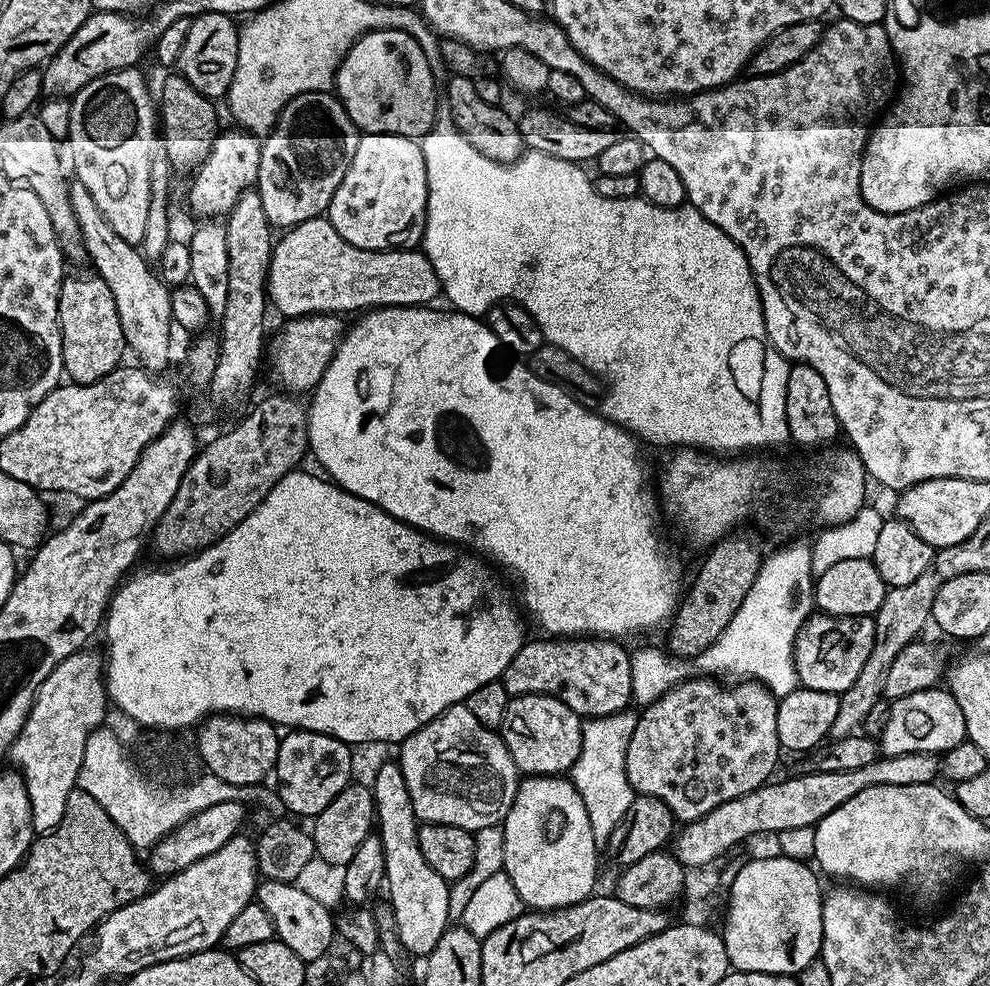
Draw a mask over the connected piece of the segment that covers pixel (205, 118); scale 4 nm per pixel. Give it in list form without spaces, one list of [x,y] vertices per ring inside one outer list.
[[[179,74],[168,76],[158,92],[158,124],[162,129],[162,149],[177,173],[191,173],[200,167],[211,152],[212,141],[218,133],[216,127],[217,105],[208,97],[198,94],[190,82]]]

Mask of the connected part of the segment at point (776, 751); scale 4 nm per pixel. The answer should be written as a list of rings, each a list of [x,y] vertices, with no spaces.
[[[704,679],[708,680],[684,680],[647,705],[637,715],[630,746],[626,746],[626,778],[633,793],[660,799],[680,822],[698,820],[722,802],[750,794],[750,790],[769,783],[782,755],[778,738],[778,700],[769,688],[755,680],[732,682],[729,688],[723,688],[712,681],[715,679]]]

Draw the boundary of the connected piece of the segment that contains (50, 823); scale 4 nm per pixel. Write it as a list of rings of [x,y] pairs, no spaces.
[[[81,650],[70,654],[42,682],[36,692],[36,701],[28,711],[24,723],[23,739],[28,739],[24,748],[24,768],[27,779],[30,781],[30,795],[32,798],[32,830],[33,833],[43,834],[50,832],[62,822],[62,814],[66,814],[66,798],[70,798],[72,789],[77,787],[76,779],[86,754],[86,742],[93,730],[105,723],[104,715],[110,709],[108,690],[106,687],[106,664],[96,652]]]

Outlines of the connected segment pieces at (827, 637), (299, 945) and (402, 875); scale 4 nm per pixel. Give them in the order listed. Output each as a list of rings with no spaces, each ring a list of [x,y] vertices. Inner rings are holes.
[[[809,615],[792,644],[797,681],[810,690],[837,694],[854,686],[858,674],[862,674],[862,666],[866,666],[866,658],[870,658],[875,625],[875,619],[870,616]]]
[[[264,880],[255,891],[255,899],[270,914],[276,931],[275,939],[280,940],[298,958],[309,962],[329,955],[328,947],[334,940],[334,916],[328,913],[319,895],[300,890],[296,883],[286,880]]]
[[[389,762],[382,766],[371,789],[376,803],[374,824],[381,838],[382,849],[385,851],[384,879],[386,890],[388,888],[387,899],[390,901],[398,926],[398,938],[405,953],[412,955],[413,952],[420,958],[427,958],[443,932],[450,927],[448,920],[450,884],[435,872],[430,862],[426,862],[426,858],[422,858],[422,850],[416,837],[418,821],[414,814],[414,806],[410,802],[410,790],[406,790],[406,778],[402,778],[399,763]]]

